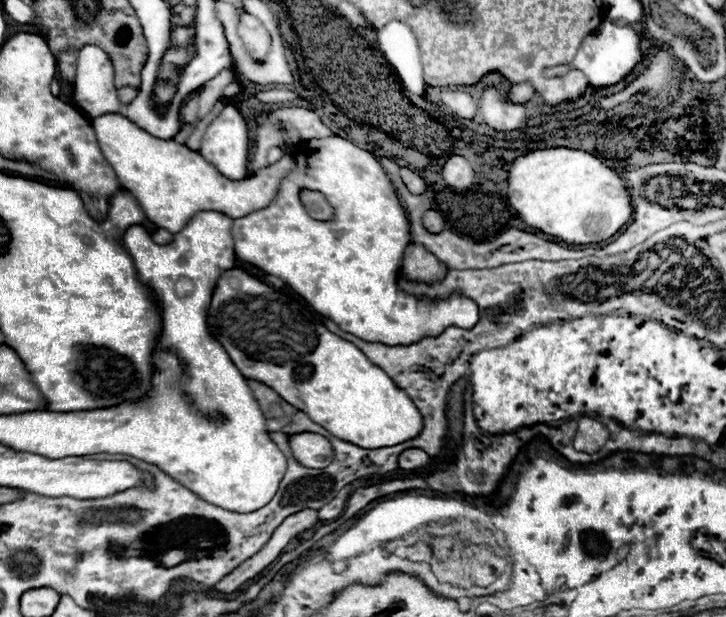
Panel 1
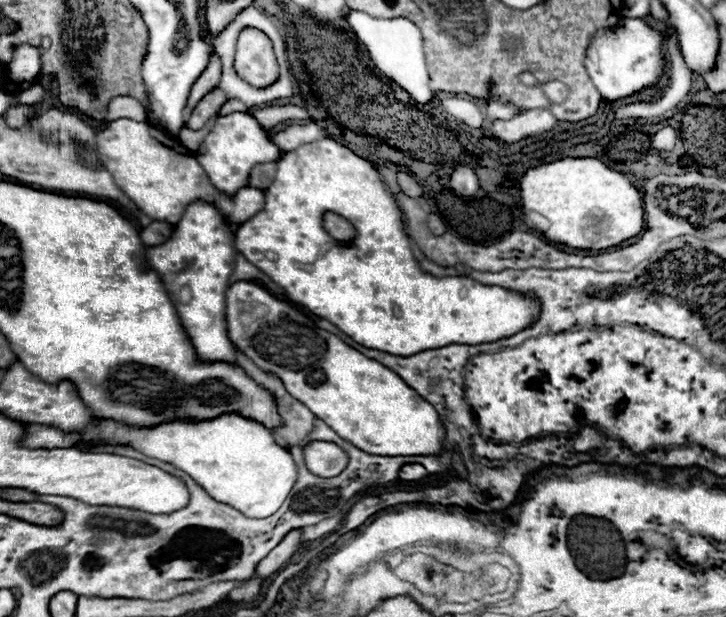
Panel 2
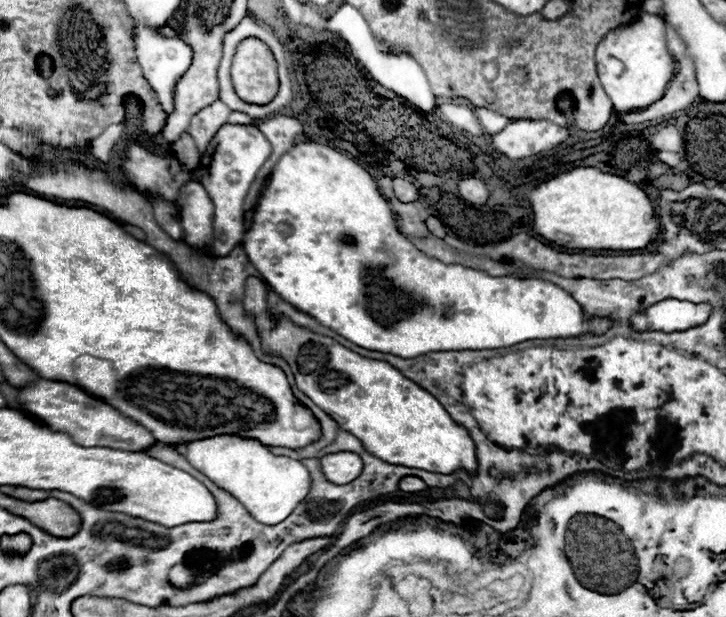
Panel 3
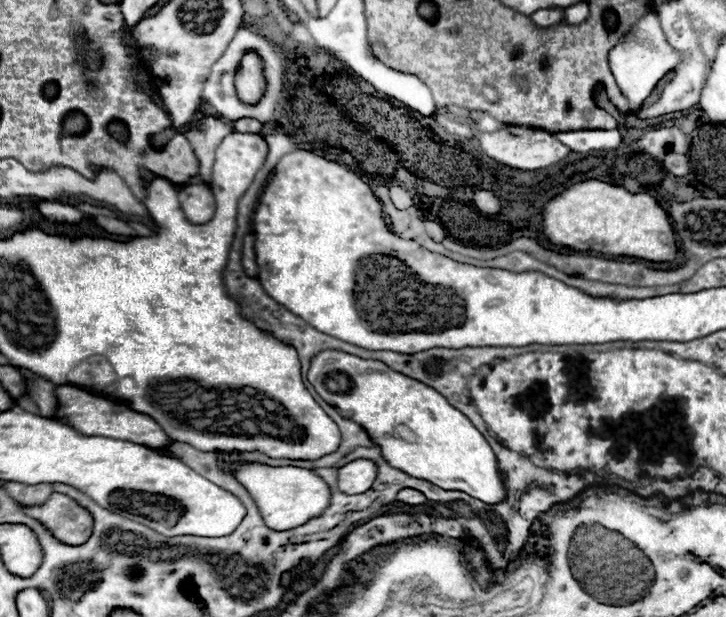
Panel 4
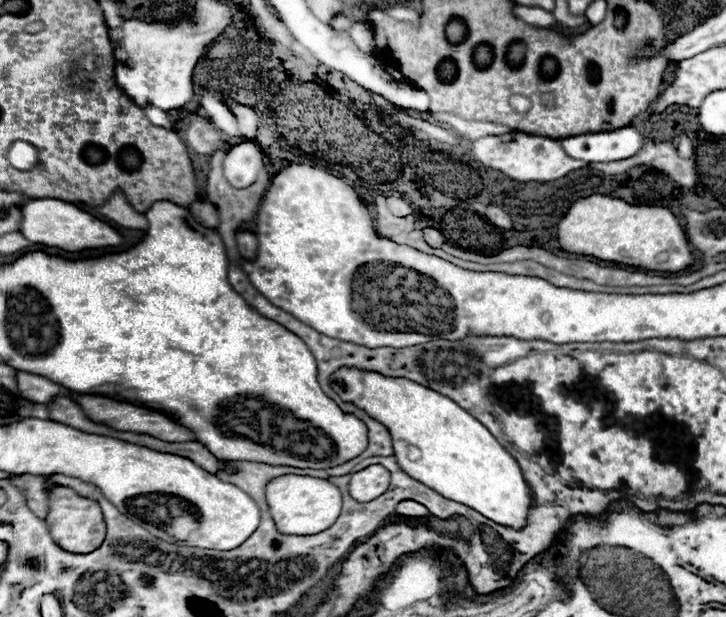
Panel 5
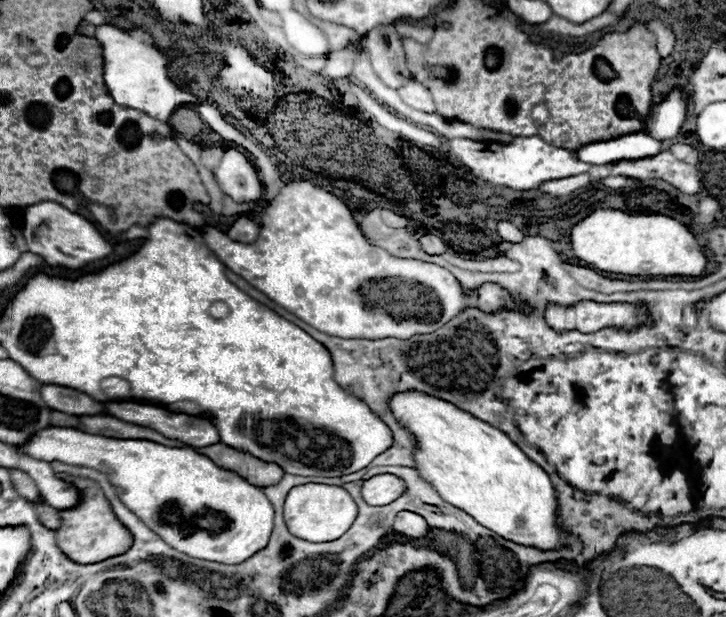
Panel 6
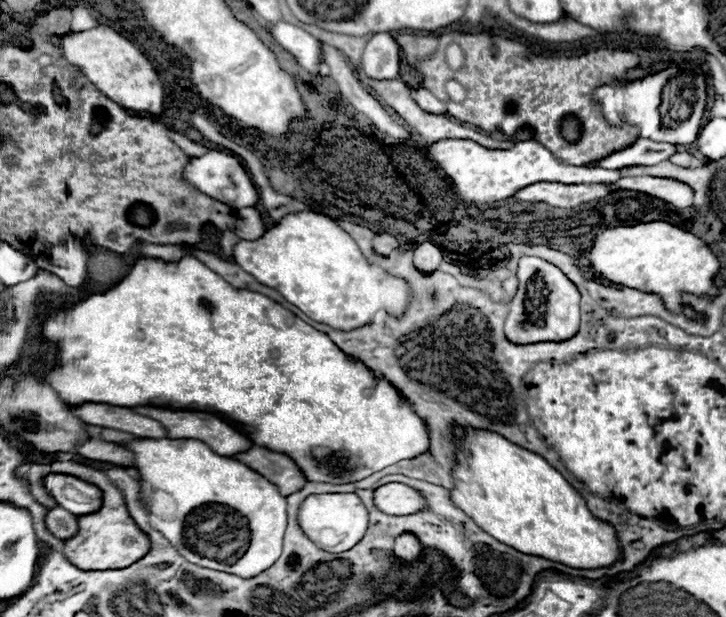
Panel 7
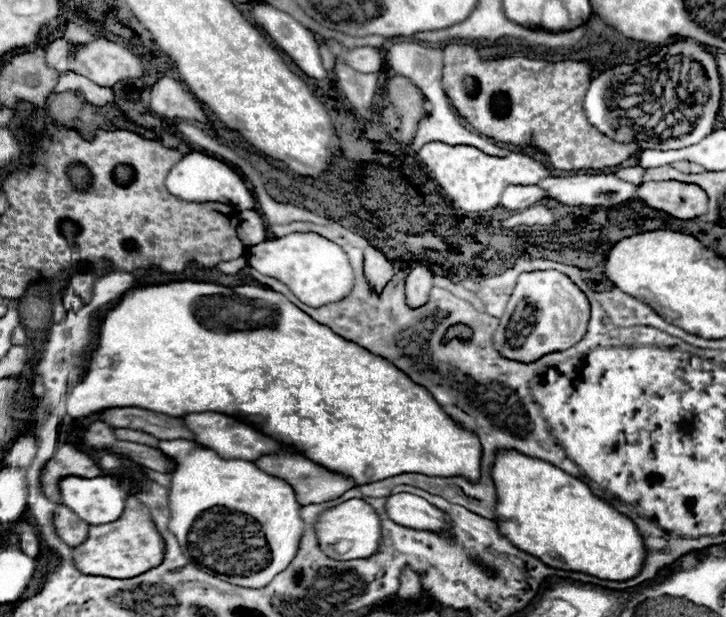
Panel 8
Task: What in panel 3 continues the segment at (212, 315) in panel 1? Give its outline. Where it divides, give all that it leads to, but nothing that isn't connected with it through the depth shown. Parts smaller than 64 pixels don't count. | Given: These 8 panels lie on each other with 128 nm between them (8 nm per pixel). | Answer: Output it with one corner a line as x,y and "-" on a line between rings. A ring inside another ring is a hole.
248,278
244,284
244,308
254,316
262,350
286,358
298,390
332,416
342,430
356,436
370,454
390,464
442,474
450,474
456,468
476,470
474,444
468,432
448,416
430,392
402,376
388,362
364,358
328,336
292,324
284,316
278,324
272,322
266,306
266,288
258,278

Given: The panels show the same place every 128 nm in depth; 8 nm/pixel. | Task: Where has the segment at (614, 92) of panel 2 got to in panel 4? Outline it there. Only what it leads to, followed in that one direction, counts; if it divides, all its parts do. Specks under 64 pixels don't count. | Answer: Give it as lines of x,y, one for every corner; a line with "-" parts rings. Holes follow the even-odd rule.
648,12
644,18
638,20
638,24
608,52
608,64
612,70
612,76
620,88
620,92
628,100
628,112
634,114
642,108
644,100
654,92
656,84
676,68
680,62
680,54
668,44
666,34
662,32
662,26
658,24
658,16

